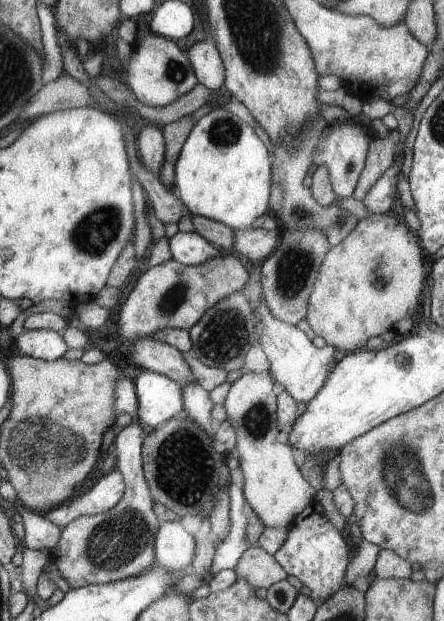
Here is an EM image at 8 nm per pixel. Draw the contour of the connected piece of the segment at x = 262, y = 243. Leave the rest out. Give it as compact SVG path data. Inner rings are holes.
M247 228L244 231L236 230L236 241L233 252L249 264L263 263L277 249L282 231L263 228Z

